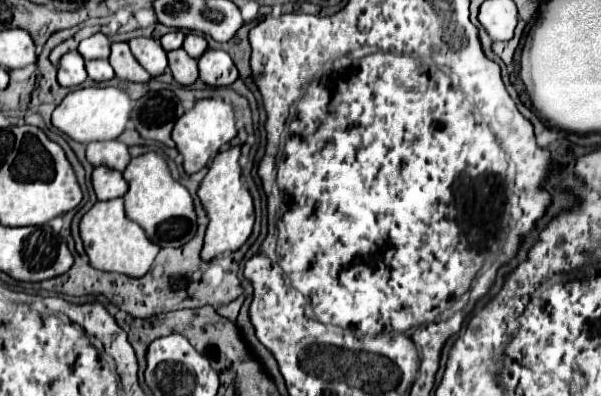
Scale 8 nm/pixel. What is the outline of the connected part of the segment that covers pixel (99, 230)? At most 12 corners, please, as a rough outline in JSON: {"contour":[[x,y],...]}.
{"contour":[[122,198],[96,202],[80,238],[96,270],[132,278],[156,244],[126,218]]}

